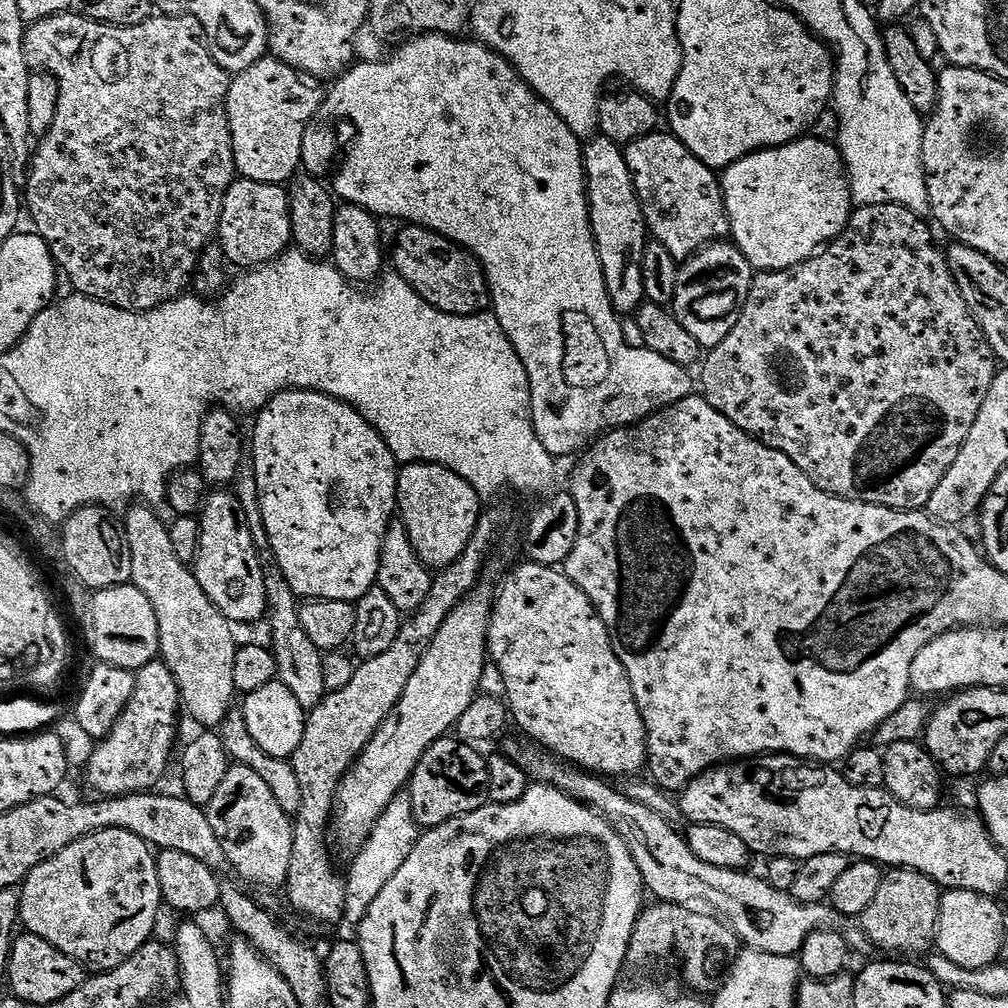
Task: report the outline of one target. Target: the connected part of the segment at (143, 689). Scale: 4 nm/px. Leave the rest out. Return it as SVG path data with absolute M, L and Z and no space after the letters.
M159 659L151 660L145 668L136 672L134 694L123 715L126 722L114 725L110 734L95 745L96 749L88 760L88 784L96 794L107 798L155 789L155 784L163 778L164 771L168 768L168 759L171 758L172 747L176 744L176 715L179 712L182 712L182 701L180 687L176 685L176 675Z

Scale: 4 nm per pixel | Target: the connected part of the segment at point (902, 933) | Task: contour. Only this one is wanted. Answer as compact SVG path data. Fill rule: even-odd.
M896 866L885 875L878 894L863 909L864 928L876 944L884 948L912 948L931 941L940 925L941 885L917 868Z

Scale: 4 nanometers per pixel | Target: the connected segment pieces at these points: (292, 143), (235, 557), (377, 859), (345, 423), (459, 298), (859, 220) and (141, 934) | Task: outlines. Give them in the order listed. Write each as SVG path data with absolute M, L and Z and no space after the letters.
M265 58L254 62L245 72L239 73L228 85L228 101L224 112L228 116L228 129L234 150L236 171L243 179L267 184L287 185L302 168L302 142L306 126L320 111L322 92L311 88L305 77L294 68L287 68L275 58Z
M232 490L213 491L211 495L205 499L204 507L199 513L198 519L200 521L200 552L196 555L196 559L194 561L194 571L196 573L196 577L198 578L198 582L202 586L202 590L214 602L216 609L218 609L218 611L221 612L221 614L227 620L231 620L237 625L240 625L248 624L251 622L251 620L260 620L263 618L263 616L265 619L266 613L268 612L268 595L266 594L266 582L264 581L264 565L260 563L260 551L256 548L256 543L250 534L250 526L248 525L248 521L250 519L249 509L244 509L243 502L240 501L234 493L228 491Z
M401 794L395 796L386 810L378 818L374 830L368 835L368 841L359 845L356 861L352 864L352 869L346 872L346 883L348 885L348 907L347 911L367 913L368 907L378 898L378 894L398 874L402 862L414 850L418 839L418 825L416 815L412 812L411 795Z
M293 388L271 397L268 403L259 409L260 417L256 420L256 429L250 436L250 464L256 471L256 492L260 495L258 510L266 522L266 534L270 534L270 546L274 550L276 565L282 570L286 582L298 598L309 600L350 600L357 601L366 595L377 583L376 575L380 569L380 551L388 525L393 523L397 511L396 477L398 465L390 446L378 434L378 430L368 419L344 400L337 400L325 392L315 392L309 388Z
M408 224L396 236L396 245L390 248L390 260L396 263L395 271L407 282L417 294L424 297L430 306L434 306L443 312L449 312L455 316L469 316L485 307L489 299L488 280L484 276L484 268L479 260L466 248L461 248L452 240L448 240L442 234L426 228L422 224Z
M866 204L857 207L852 213L852 218L849 220L847 228L835 240L831 241L827 247L817 252L816 255L811 256L810 259L803 260L801 264L795 264L789 268L761 271L752 281L750 294L745 298L738 315L735 317L730 334L726 334L724 341L717 348L713 348L707 353L708 361L704 364L704 373L698 376L699 383L700 380L704 383L702 395L705 400L709 400L722 415L734 421L749 436L763 438L768 442L775 442L780 451L786 453L825 492L857 500L865 500L868 504L884 504L888 508L899 508L901 510L927 509L930 502L930 494L934 494L934 490L938 490L938 482L942 482L946 470L950 470L954 458L958 458L958 454L966 442L966 434L970 434L970 426L974 426L974 418L978 418L978 410L982 410L982 402L986 402L986 394L990 390L990 386L994 382L998 371L998 361L992 349L992 343L988 341L986 334L980 329L980 321L972 315L966 298L962 298L962 290L958 290L958 282L948 268L947 255L941 249L939 252L934 245L927 244L927 240L932 236L931 230L928 229L928 222L925 217L915 216L909 208L903 208L901 204Z
M103 828L100 832L91 832L66 846L66 850L54 858L34 866L18 892L19 923L23 927L25 924L31 935L49 940L55 948L74 959L88 966L93 964L93 969L117 968L153 939L152 931L156 928L162 905L156 858L153 846L129 829Z

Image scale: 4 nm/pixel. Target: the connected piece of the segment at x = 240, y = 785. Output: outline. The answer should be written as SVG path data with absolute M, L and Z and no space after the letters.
M233 763L206 811L233 869L236 867L246 879L257 880L260 884L283 885L287 881L294 850L294 820L286 810L282 810L274 790L262 774L246 764Z

